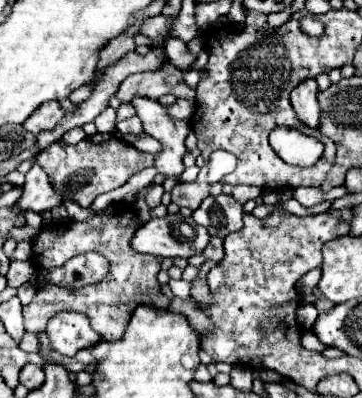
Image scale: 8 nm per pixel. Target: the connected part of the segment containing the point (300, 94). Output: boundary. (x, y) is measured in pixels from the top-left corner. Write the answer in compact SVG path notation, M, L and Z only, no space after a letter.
M306 79L290 95L290 101L292 101L292 107L298 115L298 119L312 129L318 127L318 119L320 119L320 105L316 99L316 93L318 93L316 81Z

